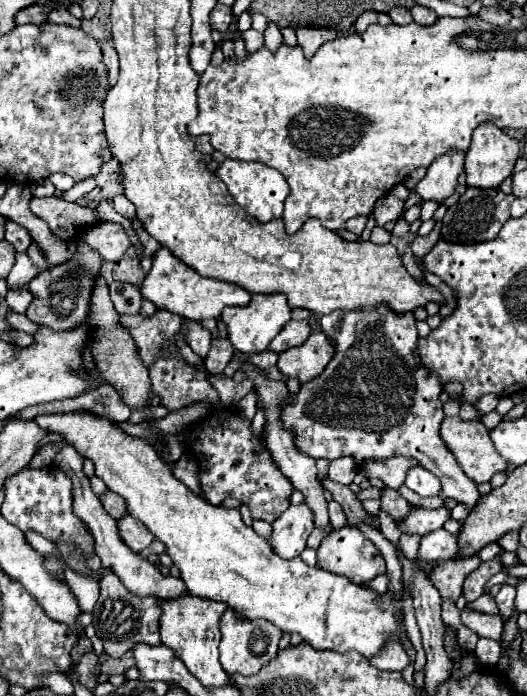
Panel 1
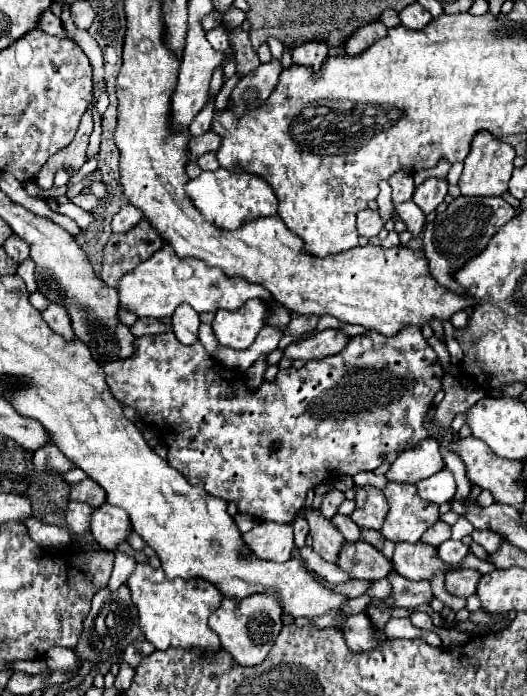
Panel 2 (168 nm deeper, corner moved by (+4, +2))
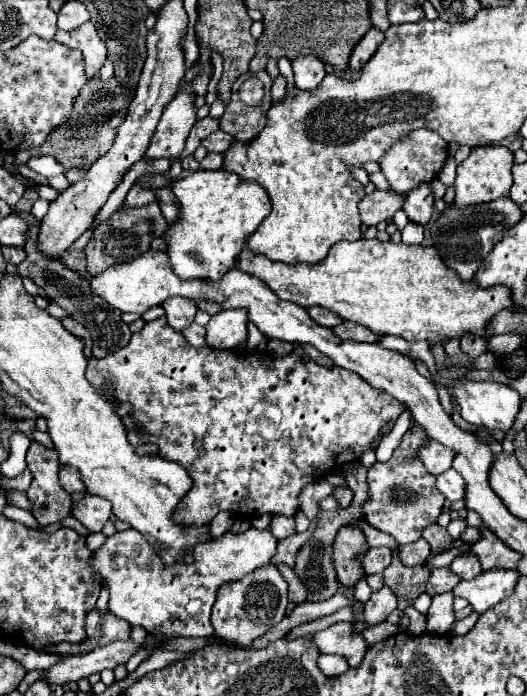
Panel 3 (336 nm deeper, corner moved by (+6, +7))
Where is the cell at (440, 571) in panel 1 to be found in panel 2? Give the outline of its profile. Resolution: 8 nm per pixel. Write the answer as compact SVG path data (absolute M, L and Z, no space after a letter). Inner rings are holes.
M398 572L388 574L388 580L392 584L392 596L386 600L390 606L400 606L400 608L416 608L422 604L430 604L434 594L430 580L408 580L400 576Z

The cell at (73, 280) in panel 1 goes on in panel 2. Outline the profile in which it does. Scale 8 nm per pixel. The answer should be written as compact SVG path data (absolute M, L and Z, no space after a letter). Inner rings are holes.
M50 302L46 310L40 312L44 322L56 332L60 334L62 338L66 340L74 340L74 332L72 332L72 324L70 324L70 318L68 318L68 312L64 310L64 306L60 306L58 302Z

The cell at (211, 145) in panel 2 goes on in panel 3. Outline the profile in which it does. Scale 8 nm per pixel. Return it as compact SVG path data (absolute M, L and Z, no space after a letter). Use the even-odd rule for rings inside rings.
M216 131L202 141L202 145L214 153L226 153L226 149L230 149L230 143L234 143L234 137L230 137L224 131Z

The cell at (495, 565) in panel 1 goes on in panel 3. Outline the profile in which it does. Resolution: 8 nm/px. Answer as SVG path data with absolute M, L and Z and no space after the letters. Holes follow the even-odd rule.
M444 567L444 569L432 569L430 571L430 579L426 583L426 593L430 597L452 591L456 585L460 583L460 577L456 573L452 573L452 569Z

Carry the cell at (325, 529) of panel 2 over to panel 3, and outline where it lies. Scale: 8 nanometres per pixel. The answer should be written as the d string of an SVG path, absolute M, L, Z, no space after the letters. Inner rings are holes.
M344 527L344 531L338 531L334 541L334 569L338 573L338 581L344 587L354 587L366 573L362 573L362 565L358 565L358 555L366 553L368 543L364 533L356 527Z

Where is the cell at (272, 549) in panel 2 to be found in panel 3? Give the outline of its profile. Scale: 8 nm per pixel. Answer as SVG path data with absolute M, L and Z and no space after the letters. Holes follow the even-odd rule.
M136 529L116 531L106 539L106 543L92 553L92 575L100 577L100 583L108 587L110 601L108 609L116 617L128 621L130 625L142 625L148 633L164 635L164 637L208 637L212 635L210 611L216 599L216 591L226 581L242 579L244 575L252 573L254 569L268 565L272 555L276 553L276 537L264 529L248 529L240 535L224 533L222 537L206 543L194 545L194 561L190 565L166 565L160 557L156 557L154 547L138 533Z

